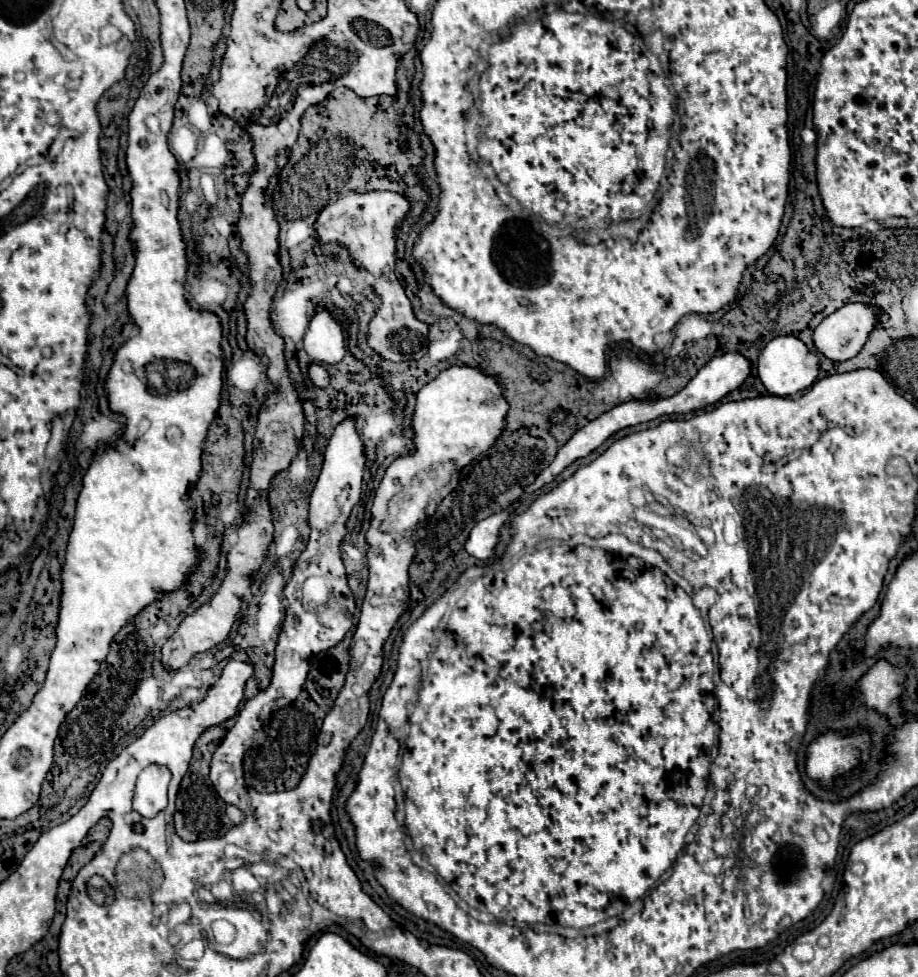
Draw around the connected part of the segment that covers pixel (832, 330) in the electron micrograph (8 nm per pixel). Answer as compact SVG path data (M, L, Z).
M849 303L849 305L843 305L841 309L837 309L835 313L831 313L829 317L825 317L817 325L817 329L813 331L815 349L819 353L823 353L831 361L847 361L847 359L855 357L861 351L861 347L865 345L871 329L873 329L873 325L879 319L885 321L887 315L877 317L877 309L873 309L871 305L865 305L865 303Z

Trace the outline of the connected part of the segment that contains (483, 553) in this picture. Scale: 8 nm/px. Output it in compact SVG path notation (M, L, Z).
M509 507L508 511L506 508L501 513L487 517L471 529L471 533L465 541L465 549L469 555L473 555L475 559L481 559L481 561L485 561L493 555L493 549L495 549L497 539L499 539L499 529L507 521L507 517L513 514L513 508Z

